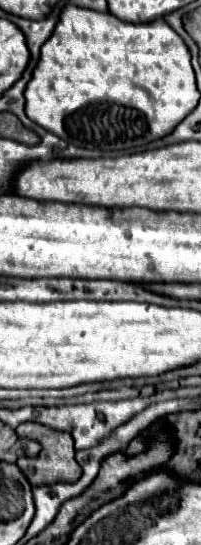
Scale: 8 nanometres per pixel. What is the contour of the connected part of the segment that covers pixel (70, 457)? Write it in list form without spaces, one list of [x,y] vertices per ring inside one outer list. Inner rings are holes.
[[[23,423],[17,429],[17,435],[21,435],[23,439],[33,439],[37,443],[41,443],[41,453],[35,459],[29,457],[21,457],[17,461],[17,465],[21,467],[23,475],[29,479],[29,483],[35,485],[53,485],[53,483],[73,483],[81,477],[81,467],[75,461],[75,453],[73,453],[73,439],[69,433],[63,431],[53,431],[47,429],[43,425],[37,423]]]

